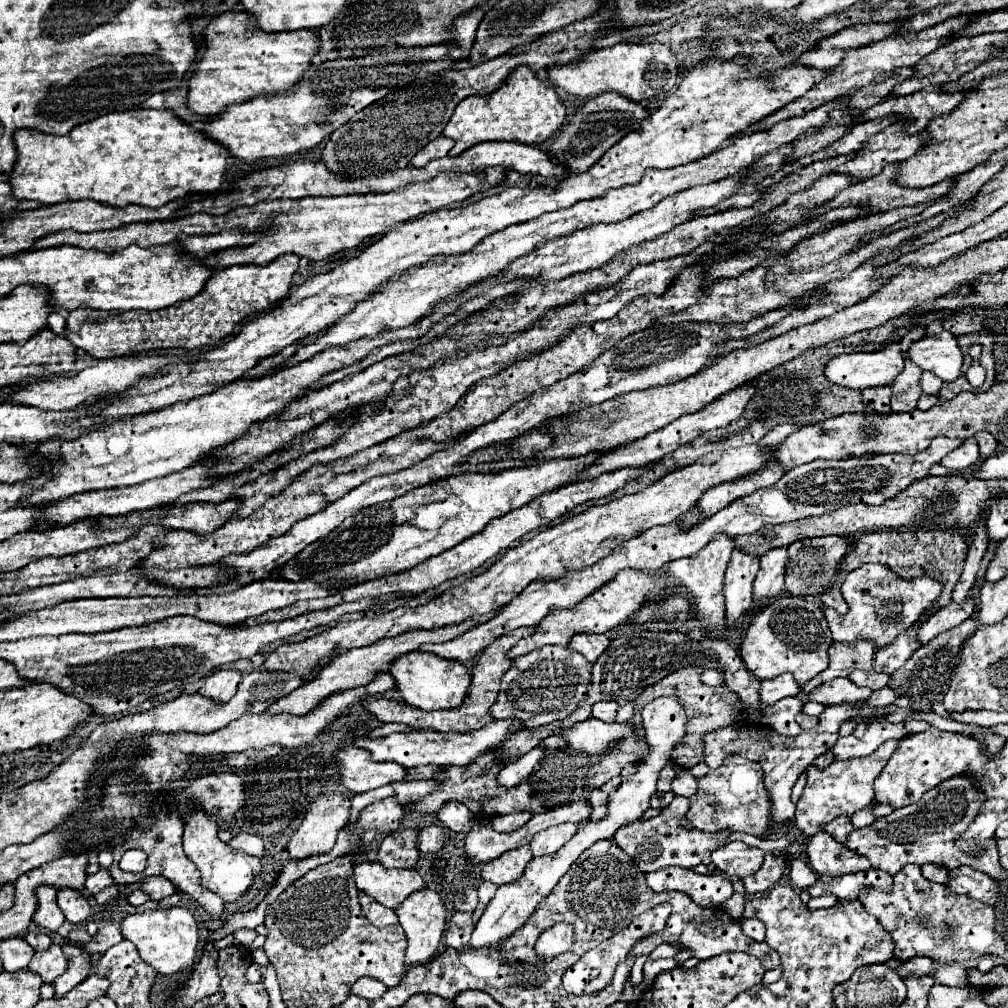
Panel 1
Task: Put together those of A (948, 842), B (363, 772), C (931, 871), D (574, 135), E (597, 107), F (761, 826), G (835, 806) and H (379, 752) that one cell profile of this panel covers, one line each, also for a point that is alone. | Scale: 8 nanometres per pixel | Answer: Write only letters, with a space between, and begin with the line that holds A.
A
B
C
D E
F
G
H

